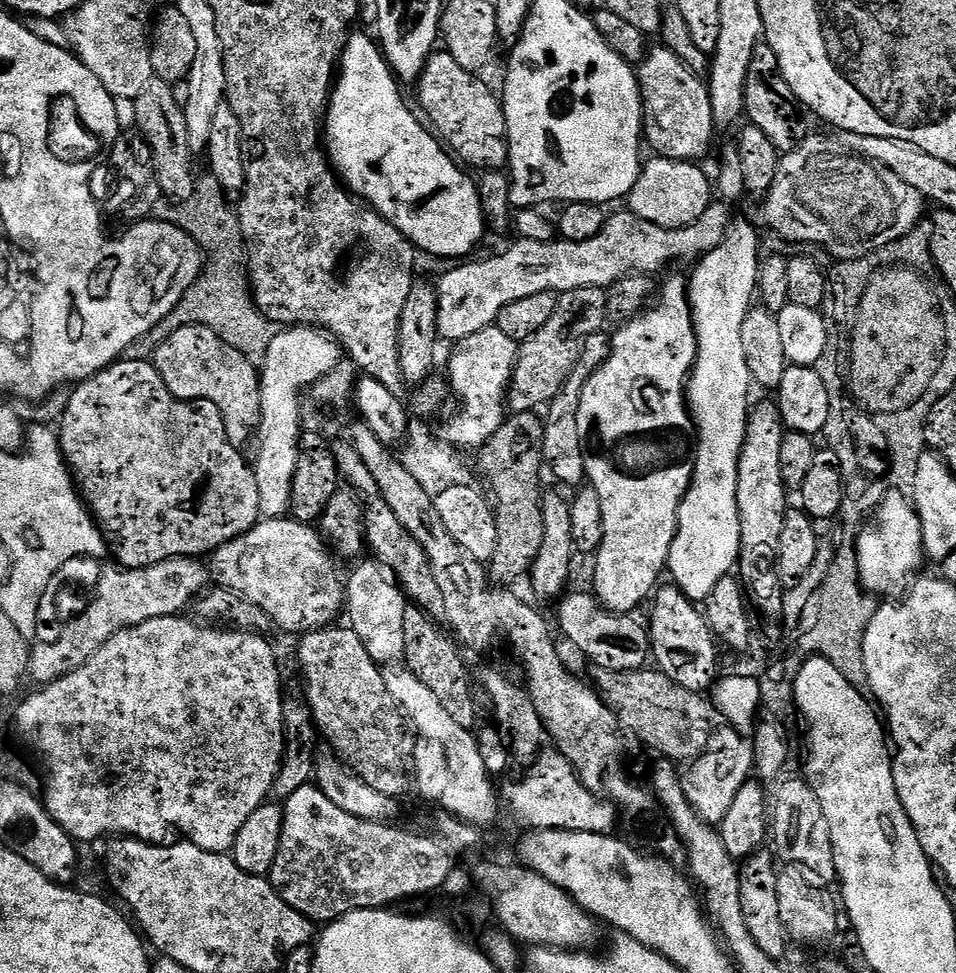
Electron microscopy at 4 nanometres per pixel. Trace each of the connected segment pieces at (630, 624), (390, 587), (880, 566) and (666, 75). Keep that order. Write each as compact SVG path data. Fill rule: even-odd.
M569 591L557 605L563 634L597 668L632 670L645 667L651 655L649 629L630 614L609 612L593 593Z
M375 558L367 559L361 559L355 565L357 568L346 576L347 623L354 630L354 634L362 638L362 646L366 646L375 664L387 666L403 661L406 634L402 618L406 618L410 601L404 595L403 588L400 587L400 579L396 577L390 566L386 566L381 560Z
M892 490L888 493L875 511L874 519L855 539L860 581L864 591L877 598L903 597L910 581L917 575L915 572L926 561L920 515L916 513L916 505L911 499L900 492Z
M657 46L649 51L645 59L638 65L638 79L640 81L640 96L644 100L644 130L643 139L653 148L657 157L666 160L686 160L689 162L703 161L703 156L712 148L712 139L718 135L712 109L712 95L708 92L708 85L697 73L690 69L670 49Z

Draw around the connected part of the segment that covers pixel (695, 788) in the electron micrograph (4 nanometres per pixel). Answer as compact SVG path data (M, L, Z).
M724 676L713 687L712 701L719 709L721 717L726 722L728 720L747 740L740 743L736 750L709 749L687 767L689 770L683 775L682 781L690 805L705 822L718 826L730 810L736 793L749 780L755 767L754 744L751 738L755 735L758 725L758 717L756 718L758 708L762 706L760 681L757 677L750 676L728 676L726 678Z

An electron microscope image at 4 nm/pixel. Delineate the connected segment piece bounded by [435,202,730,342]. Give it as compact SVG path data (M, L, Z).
M714 202L698 222L685 228L654 226L654 222L638 218L631 210L612 212L598 234L585 241L563 238L530 241L520 238L501 256L457 263L460 265L450 269L440 284L435 285L440 335L445 341L455 342L470 334L478 334L478 330L495 325L504 307L542 291L563 294L579 288L607 290L632 273L657 274L679 260L699 261L722 242L730 221L728 210L727 203Z

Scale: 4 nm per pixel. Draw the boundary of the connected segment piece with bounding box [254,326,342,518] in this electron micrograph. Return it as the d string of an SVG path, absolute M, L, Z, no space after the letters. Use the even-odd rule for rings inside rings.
M319 326L285 327L270 343L266 362L259 373L261 390L261 422L258 429L258 451L254 471L258 482L261 517L287 517L292 506L294 470L300 453L300 395L323 376L337 371L342 359L339 340Z

